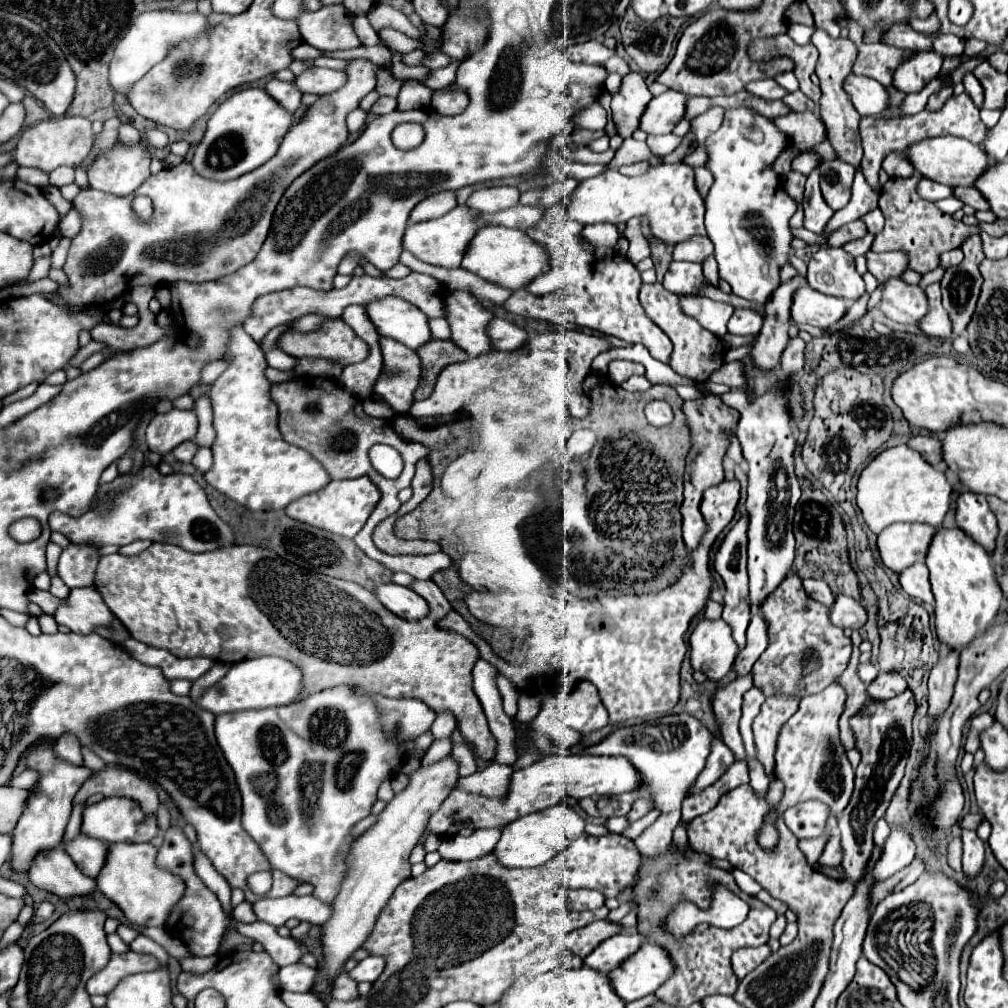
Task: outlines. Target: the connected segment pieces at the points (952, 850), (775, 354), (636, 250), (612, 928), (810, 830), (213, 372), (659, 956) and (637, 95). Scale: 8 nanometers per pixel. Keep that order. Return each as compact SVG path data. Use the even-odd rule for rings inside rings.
M952 838L948 842L948 866L952 870L962 870L962 840Z
M794 276L788 282L782 282L768 302L764 304L764 326L756 338L752 358L760 368L774 368L780 362L780 354L786 348L788 336L788 320L794 292L804 286L806 280L802 276Z
M636 216L636 218L630 218L630 220L628 220L628 228L626 228L626 232L624 232L624 236L626 236L628 242L630 242L630 250L628 250L626 258L628 258L632 264L638 264L638 262L644 260L646 256L650 256L648 240L640 234L640 228L642 228L642 218Z
M596 920L580 930L574 930L570 934L564 936L564 944L574 952L578 954L580 958L588 956L602 940L614 936L614 934L620 934L622 932L622 926L616 924L616 922L610 922L610 920Z
M808 800L808 802L796 804L794 808L788 808L784 812L786 826L798 840L824 836L828 816L830 816L830 808L818 800Z
M218 360L218 362L210 362L210 364L206 364L204 370L202 370L202 382L204 382L206 386L212 386L212 384L216 382L216 378L218 378L226 368L228 368L228 364L226 364L224 360Z
M648 942L630 956L622 968L616 968L610 978L614 980L614 990L624 996L626 1002L634 1002L654 994L674 974L674 968L668 950Z
M630 72L622 78L620 90L612 94L612 118L622 138L630 138L632 132L638 128L640 116L650 100L652 94L638 72Z

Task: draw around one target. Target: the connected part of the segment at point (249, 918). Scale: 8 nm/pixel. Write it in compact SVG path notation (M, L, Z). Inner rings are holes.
M244 900L244 902L240 902L240 904L234 908L232 918L238 920L238 922L242 922L242 924L248 924L248 922L254 922L254 920L256 920L256 914L252 912L252 906Z

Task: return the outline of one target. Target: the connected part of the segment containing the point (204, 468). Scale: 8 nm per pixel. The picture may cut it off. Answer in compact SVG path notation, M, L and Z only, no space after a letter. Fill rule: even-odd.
M200 448L200 450L198 450L198 456L194 456L192 464L194 464L202 474L206 474L206 472L212 468L212 452L210 452L208 448Z

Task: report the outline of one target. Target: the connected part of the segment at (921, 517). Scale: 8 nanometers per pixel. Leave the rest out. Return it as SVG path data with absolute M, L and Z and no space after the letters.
M908 446L888 448L878 454L864 470L858 480L858 508L868 524L868 528L880 534L884 528L896 522L926 522L940 528L950 510L952 486L948 484L944 472L930 466L920 452Z

